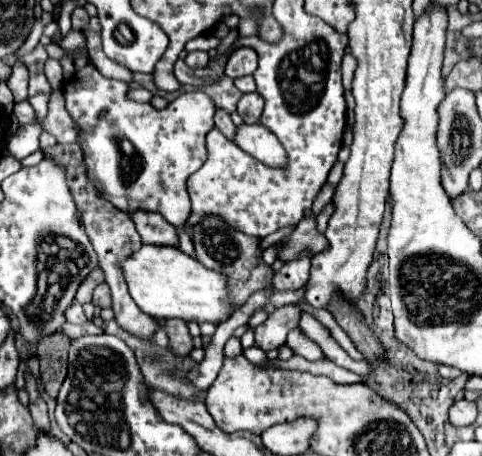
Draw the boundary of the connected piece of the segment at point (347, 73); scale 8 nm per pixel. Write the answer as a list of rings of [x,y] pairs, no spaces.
[[[346,53],[341,65],[342,83],[346,91],[352,90],[352,81],[356,65],[356,59],[350,53]]]

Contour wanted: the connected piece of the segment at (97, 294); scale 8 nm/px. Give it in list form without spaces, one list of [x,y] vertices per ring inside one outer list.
[[[106,283],[98,285],[94,289],[94,299],[92,299],[94,305],[100,305],[100,307],[110,307],[110,287]]]

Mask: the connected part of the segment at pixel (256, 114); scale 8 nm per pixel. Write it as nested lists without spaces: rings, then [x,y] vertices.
[[[246,93],[238,101],[238,115],[244,119],[244,123],[258,123],[262,111],[264,111],[264,101],[262,95],[258,93]]]

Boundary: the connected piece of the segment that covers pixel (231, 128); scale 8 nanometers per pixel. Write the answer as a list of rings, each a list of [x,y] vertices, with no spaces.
[[[218,109],[216,115],[214,115],[214,123],[216,123],[216,129],[218,129],[226,139],[234,141],[234,137],[236,137],[236,125],[232,123],[232,119],[230,119],[228,113],[222,113],[222,111]]]

